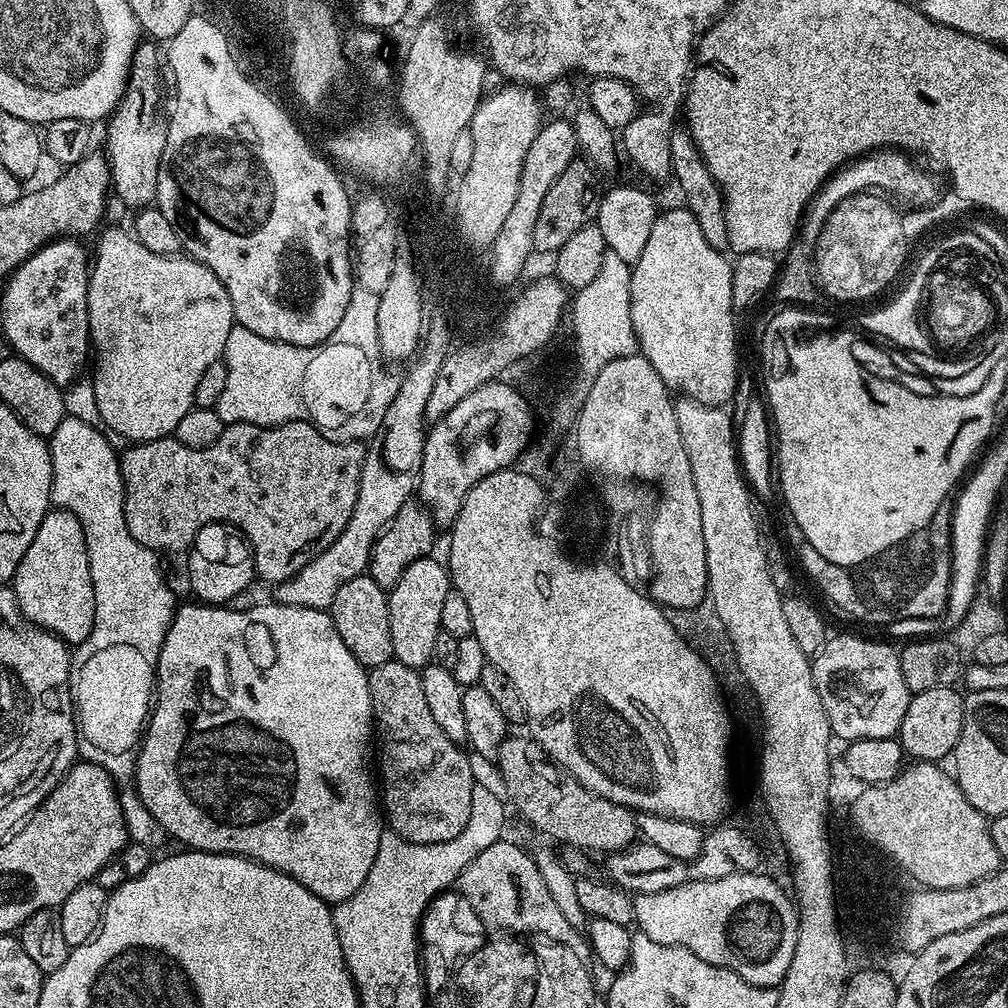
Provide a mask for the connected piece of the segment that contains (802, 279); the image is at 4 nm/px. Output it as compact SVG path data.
M885 148L865 154L841 168L839 172L833 172L831 178L812 195L812 201L808 203L800 218L796 237L792 239L788 251L783 253L774 285L774 296L776 292L777 298L785 300L783 303L788 306L808 306L804 304L815 302L816 296L818 297L818 288L814 283L816 243L826 218L834 210L834 206L838 206L838 202L842 202L847 196L852 196L855 192L879 190L897 201L905 200L908 204L917 204L915 207L920 210L935 205L937 203L935 200L940 196L939 182L911 159L915 160L903 151Z

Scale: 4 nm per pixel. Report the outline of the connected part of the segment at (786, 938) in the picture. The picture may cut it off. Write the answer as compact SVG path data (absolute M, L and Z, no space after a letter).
M759 871L735 872L713 880L687 880L680 886L658 890L656 894L639 894L633 899L634 924L643 935L666 946L678 946L698 954L702 962L710 962L719 968L729 968L746 982L760 988L776 988L784 981L786 970L794 954L794 925L798 912L794 900L776 885L777 881Z

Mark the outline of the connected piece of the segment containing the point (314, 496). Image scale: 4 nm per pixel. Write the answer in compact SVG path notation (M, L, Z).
M288 420L269 428L257 424L230 424L222 430L214 446L205 448L182 446L182 442L172 436L136 442L119 453L126 530L130 530L134 542L152 552L184 554L191 549L202 526L230 524L252 549L257 577L275 586L322 554L322 550L342 534L346 522L350 522L358 498L365 451L361 441L331 440L307 420Z

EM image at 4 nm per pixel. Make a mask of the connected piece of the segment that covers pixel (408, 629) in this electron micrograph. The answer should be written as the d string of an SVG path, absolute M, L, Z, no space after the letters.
M429 554L410 562L402 570L402 578L387 593L390 614L390 638L394 659L414 669L433 663L442 622L442 605L450 591L448 569Z

